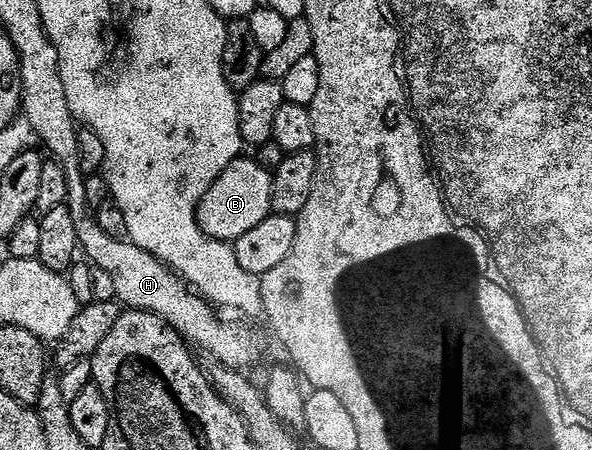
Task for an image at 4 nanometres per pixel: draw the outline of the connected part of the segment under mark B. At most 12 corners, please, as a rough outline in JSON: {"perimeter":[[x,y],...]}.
{"perimeter":[[239,158],[215,178],[197,221],[236,242],[273,212],[273,174]]}

